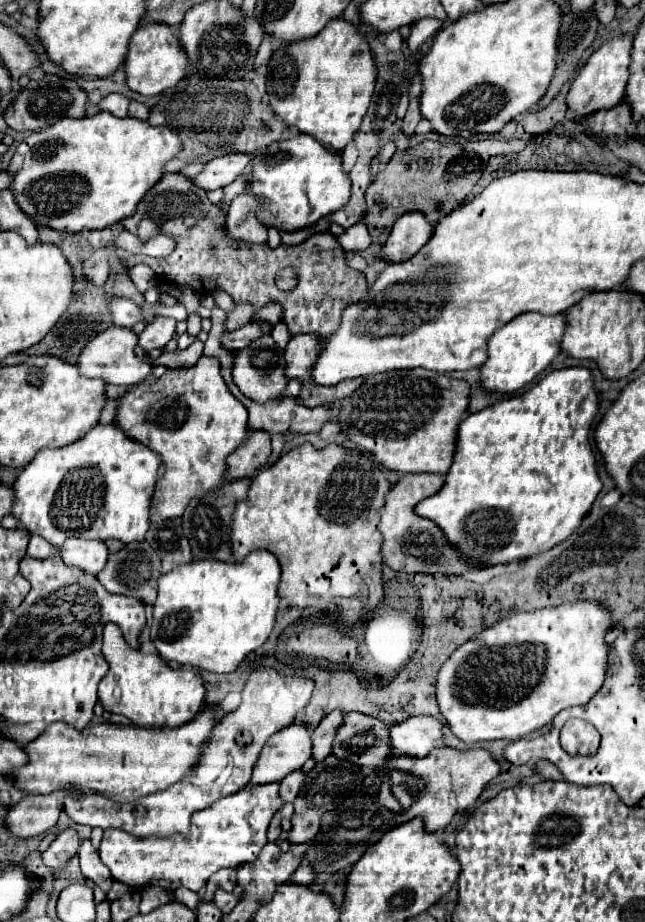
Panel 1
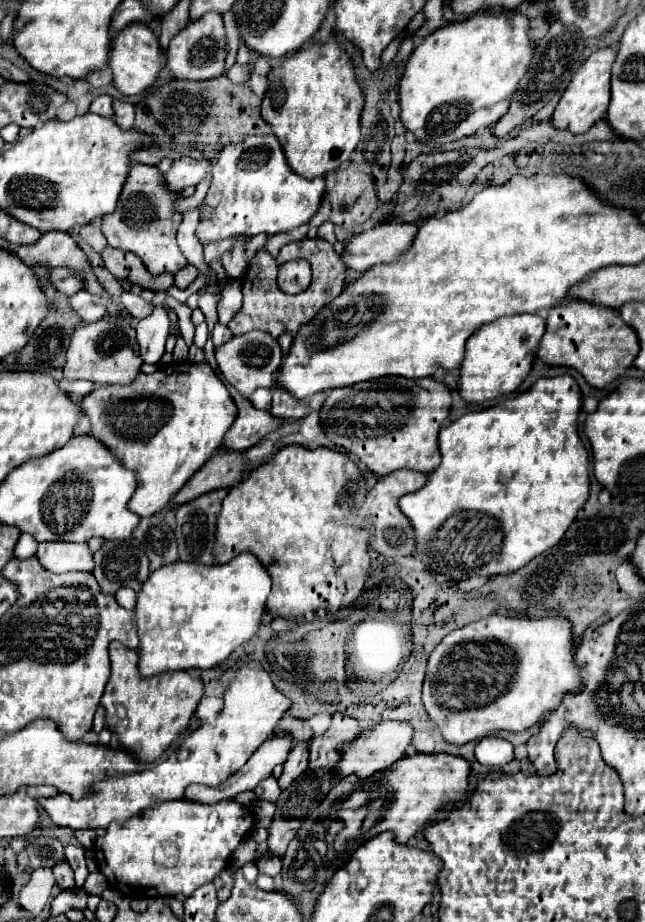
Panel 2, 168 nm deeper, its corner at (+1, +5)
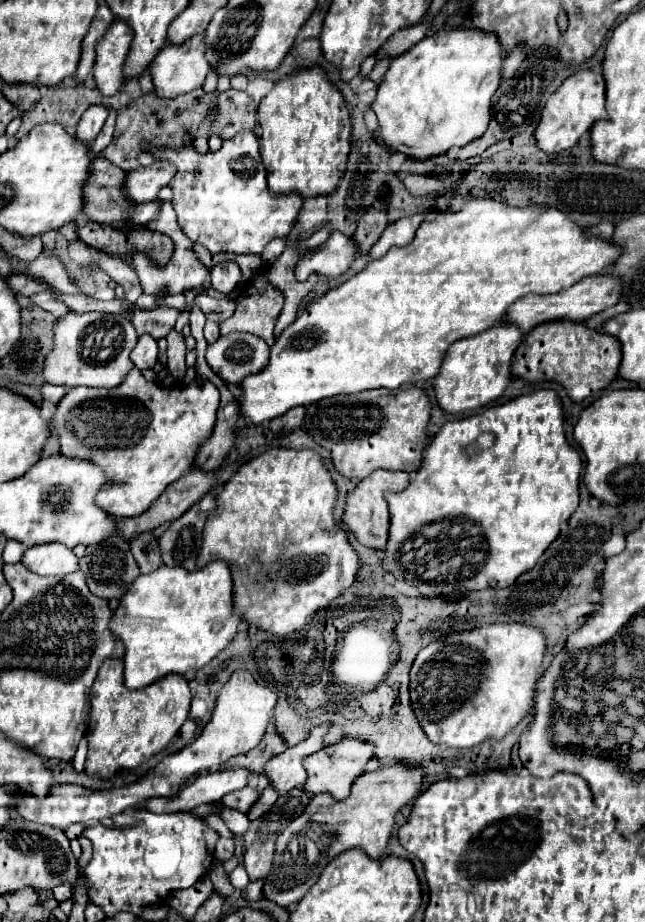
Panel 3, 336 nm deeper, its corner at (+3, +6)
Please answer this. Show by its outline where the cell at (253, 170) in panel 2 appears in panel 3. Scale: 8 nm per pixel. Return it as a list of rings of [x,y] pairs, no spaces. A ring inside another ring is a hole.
[[[243,132],[233,136],[231,140],[225,140],[221,150],[207,152],[205,156],[199,156],[191,146],[185,146],[181,150],[161,150],[153,146],[145,146],[145,150],[153,152],[157,160],[171,160],[177,166],[175,180],[171,180],[173,188],[173,208],[177,212],[179,228],[187,238],[193,242],[203,244],[207,250],[219,254],[219,252],[233,252],[233,254],[261,254],[263,248],[269,244],[269,240],[277,236],[287,236],[301,212],[301,206],[305,198],[297,192],[287,194],[271,194],[267,186],[267,172],[265,164],[259,152],[259,138],[253,132]]]

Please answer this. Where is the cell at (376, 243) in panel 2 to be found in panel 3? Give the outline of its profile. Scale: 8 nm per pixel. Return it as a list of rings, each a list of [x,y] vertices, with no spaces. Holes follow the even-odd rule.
[[[331,232],[329,240],[317,248],[315,252],[301,256],[295,278],[299,282],[305,282],[311,272],[329,276],[329,278],[341,278],[349,272],[351,262],[355,262],[359,256],[359,248],[351,236],[345,236],[341,232]]]

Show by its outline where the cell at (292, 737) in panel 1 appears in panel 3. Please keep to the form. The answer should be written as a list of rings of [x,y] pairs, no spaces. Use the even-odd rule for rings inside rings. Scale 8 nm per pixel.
[[[247,768],[207,772],[203,776],[197,776],[191,784],[187,784],[187,788],[181,788],[175,796],[151,798],[147,802],[147,808],[151,808],[153,812],[191,812],[201,804],[217,802],[225,794],[245,788],[249,778],[251,770]]]

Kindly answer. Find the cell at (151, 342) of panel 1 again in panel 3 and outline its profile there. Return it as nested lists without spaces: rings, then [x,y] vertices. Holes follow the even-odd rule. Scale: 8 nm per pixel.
[[[143,334],[143,336],[139,336],[137,346],[135,346],[133,352],[131,352],[131,360],[133,360],[133,364],[135,364],[139,370],[143,370],[143,368],[153,368],[155,362],[157,362],[157,354],[159,354],[159,350],[157,350],[157,340],[155,340],[153,336]]]

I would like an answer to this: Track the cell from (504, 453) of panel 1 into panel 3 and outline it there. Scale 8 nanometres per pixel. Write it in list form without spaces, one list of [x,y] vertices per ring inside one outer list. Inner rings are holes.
[[[535,390],[531,394],[519,396],[511,402],[491,406],[481,414],[473,414],[461,420],[453,420],[441,426],[441,430],[435,434],[431,444],[427,446],[427,452],[423,454],[423,468],[415,474],[411,474],[411,484],[401,492],[387,492],[389,512],[391,512],[391,528],[389,528],[389,542],[387,542],[387,560],[383,562],[385,570],[395,574],[399,580],[411,580],[415,586],[419,586],[421,594],[433,596],[453,596],[453,594],[465,594],[471,590],[483,590],[483,588],[507,588],[511,586],[523,572],[535,566],[539,556],[549,548],[549,544],[559,536],[561,524],[571,518],[571,514],[579,506],[579,478],[581,478],[581,456],[577,450],[571,448],[571,444],[565,438],[563,430],[563,406],[561,398],[555,390]]]

